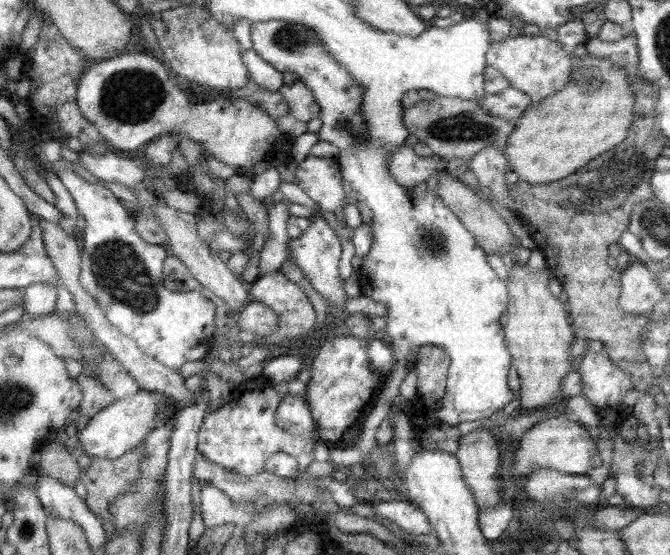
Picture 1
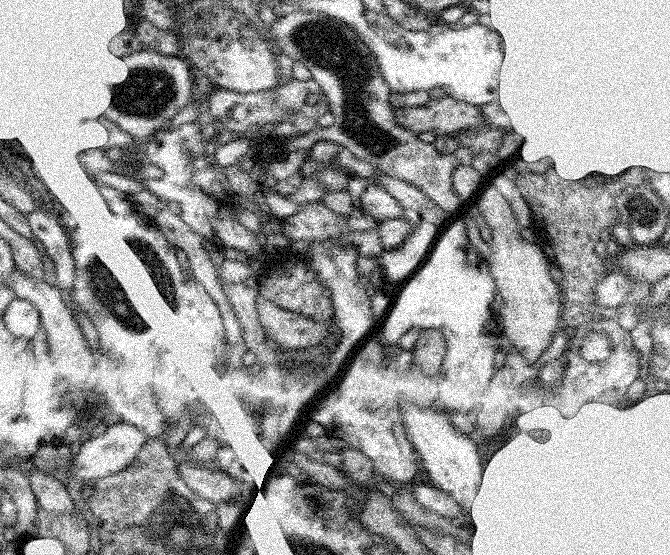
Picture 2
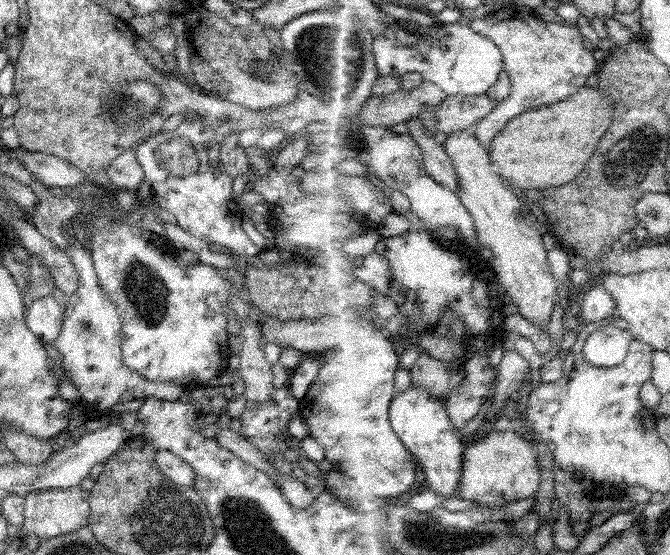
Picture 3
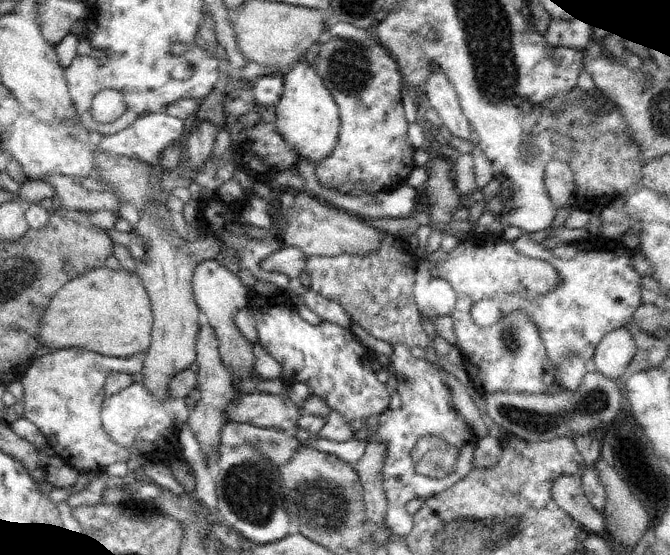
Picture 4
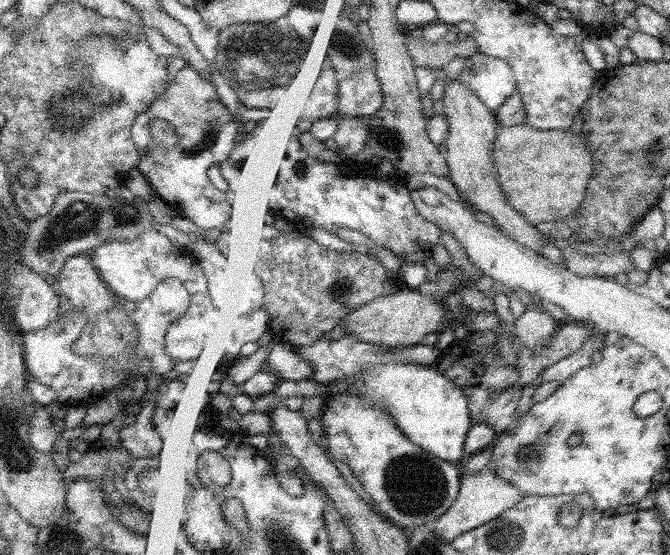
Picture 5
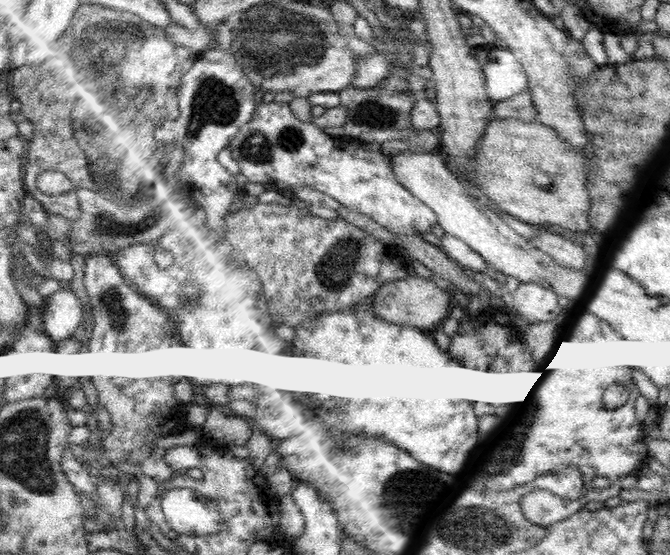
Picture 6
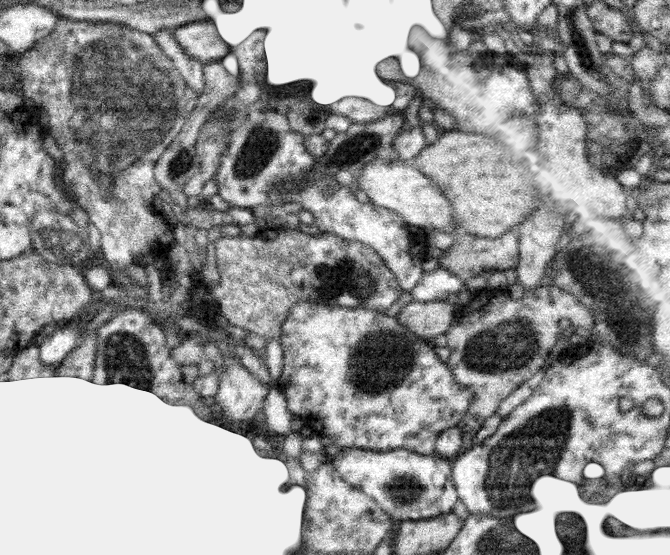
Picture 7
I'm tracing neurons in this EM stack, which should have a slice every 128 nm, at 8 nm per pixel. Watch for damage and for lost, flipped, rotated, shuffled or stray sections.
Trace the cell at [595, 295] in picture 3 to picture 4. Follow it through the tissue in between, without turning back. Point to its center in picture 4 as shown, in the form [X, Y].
[148, 137]

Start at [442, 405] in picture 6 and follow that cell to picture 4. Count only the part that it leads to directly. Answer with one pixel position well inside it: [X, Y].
[307, 117]

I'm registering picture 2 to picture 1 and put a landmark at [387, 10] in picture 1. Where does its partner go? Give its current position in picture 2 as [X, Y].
[401, 11]

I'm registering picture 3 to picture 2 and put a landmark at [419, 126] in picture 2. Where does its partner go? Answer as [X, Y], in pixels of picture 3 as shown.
[399, 118]

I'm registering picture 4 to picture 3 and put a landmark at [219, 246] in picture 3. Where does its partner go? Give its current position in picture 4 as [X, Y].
[429, 356]

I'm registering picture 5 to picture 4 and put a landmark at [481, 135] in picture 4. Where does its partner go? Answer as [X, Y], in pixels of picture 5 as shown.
[260, 467]

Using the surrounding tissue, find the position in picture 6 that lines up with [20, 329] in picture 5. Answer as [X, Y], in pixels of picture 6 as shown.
[39, 330]

